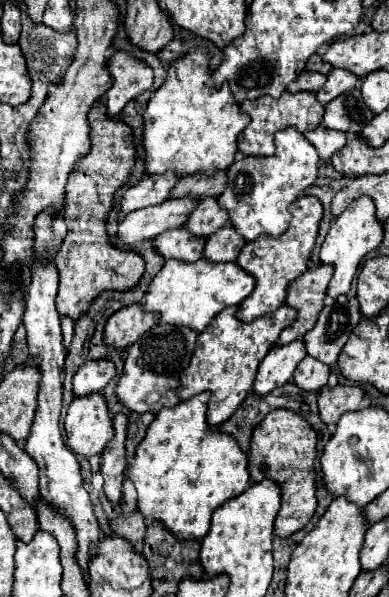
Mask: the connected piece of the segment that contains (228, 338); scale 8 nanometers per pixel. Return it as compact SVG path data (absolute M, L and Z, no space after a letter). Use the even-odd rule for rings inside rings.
M280 306L272 316L272 324L270 322L244 324L236 318L236 310L238 308L224 308L224 312L220 312L212 320L212 324L202 334L198 334L192 360L188 368L180 374L180 388L176 392L180 400L188 400L206 390L212 392L208 402L208 418L206 418L210 426L220 426L224 420L228 420L228 416L236 412L236 408L242 404L246 394L252 390L256 370L262 358L274 346L280 332L296 318L296 312L292 312L292 308Z

